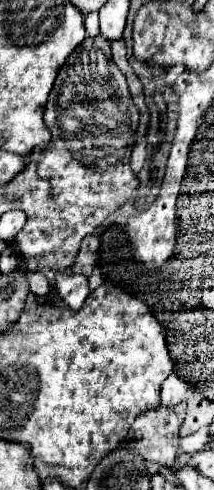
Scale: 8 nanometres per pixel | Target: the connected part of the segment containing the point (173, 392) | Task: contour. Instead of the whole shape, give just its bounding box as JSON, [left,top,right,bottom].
[161,373,187,405]

